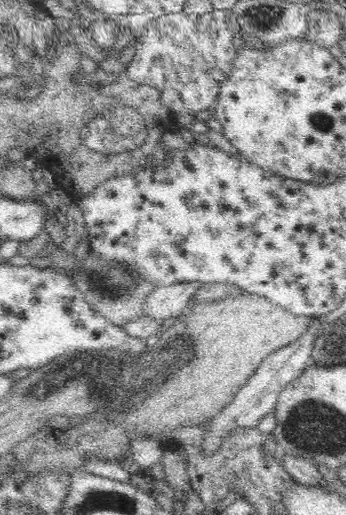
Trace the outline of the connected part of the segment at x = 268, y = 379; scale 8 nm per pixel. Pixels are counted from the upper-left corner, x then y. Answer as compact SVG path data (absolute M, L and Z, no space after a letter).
M314 318L308 332L300 340L296 340L296 342L288 344L286 348L270 354L266 360L260 363L260 368L256 370L256 374L251 376L247 383L236 393L236 398L228 406L225 406L211 421L211 428L203 440L203 454L205 456L214 456L216 450L222 446L222 438L228 436L232 430L255 428L268 412L275 410L278 398L281 395L280 392L292 380L296 380L296 376L300 376L304 366L310 363L308 362L311 356L310 350L314 348L315 340L324 332L325 327L321 319Z

